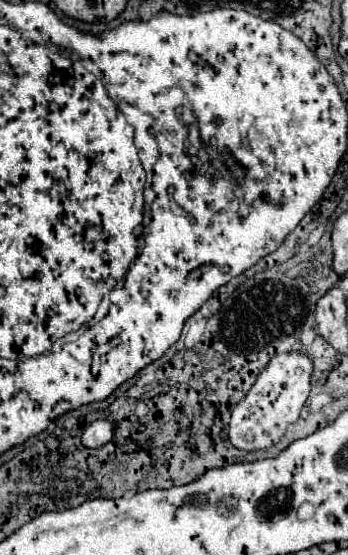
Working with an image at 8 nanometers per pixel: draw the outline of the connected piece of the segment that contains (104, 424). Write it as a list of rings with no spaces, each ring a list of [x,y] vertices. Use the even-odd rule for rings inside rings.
[[[95,420],[85,428],[81,442],[85,448],[101,448],[111,438],[113,438],[113,424],[107,420]]]

